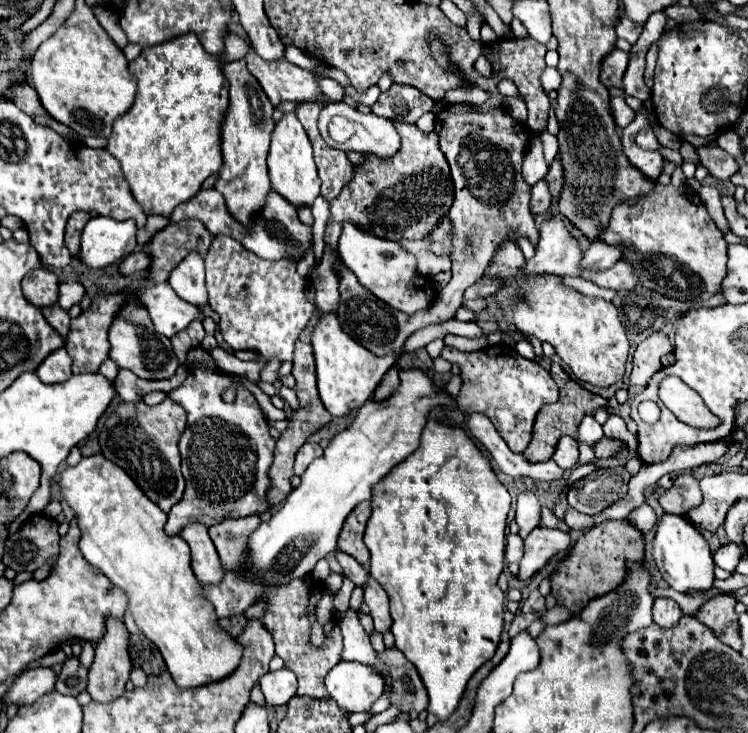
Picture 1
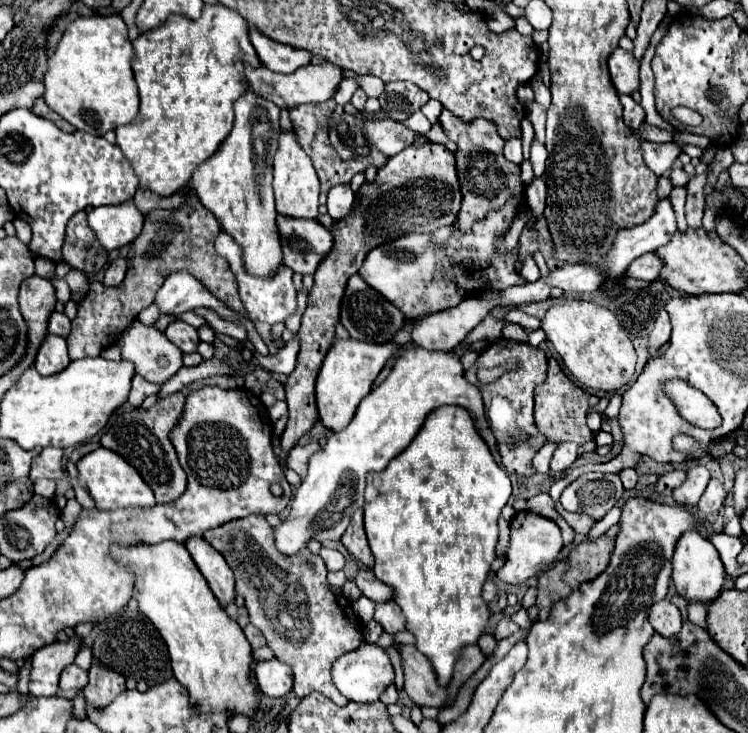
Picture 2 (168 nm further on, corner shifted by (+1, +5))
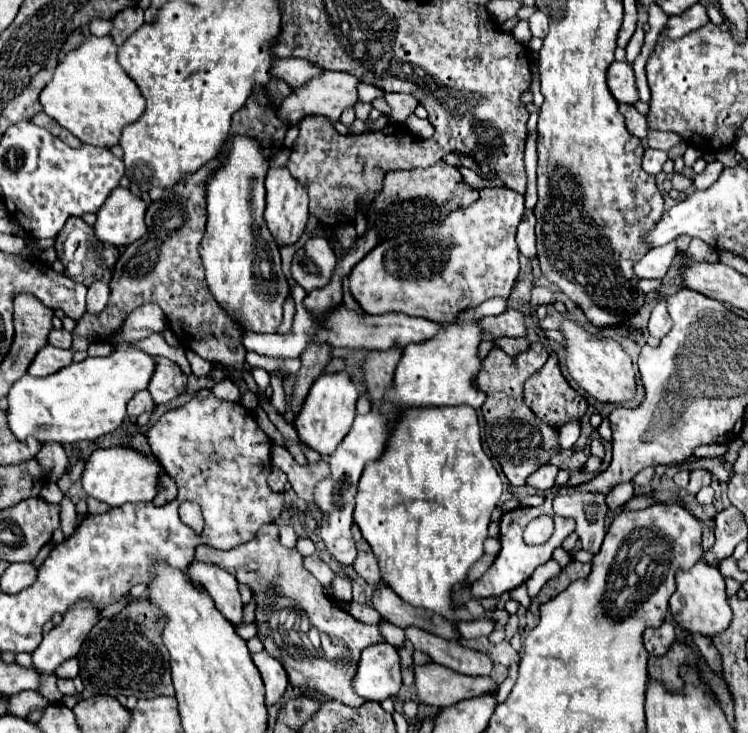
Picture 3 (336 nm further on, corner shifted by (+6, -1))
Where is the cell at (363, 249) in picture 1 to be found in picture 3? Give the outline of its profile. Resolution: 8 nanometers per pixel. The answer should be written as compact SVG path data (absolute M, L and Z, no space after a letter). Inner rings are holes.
M482 189L480 199L470 207L462 207L450 213L436 229L412 237L406 235L406 243L386 241L372 249L350 273L350 291L362 309L370 315L406 313L432 319L438 323L450 323L462 309L478 307L492 297L506 297L518 277L518 245L514 241L516 227L524 215L524 195L510 189Z

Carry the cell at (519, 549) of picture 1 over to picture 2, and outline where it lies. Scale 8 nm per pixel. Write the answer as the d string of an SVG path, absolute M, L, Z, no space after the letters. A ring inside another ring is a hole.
M503 517L498 520L499 539L496 546L496 553L498 557L504 557L509 547L510 541L510 523Z

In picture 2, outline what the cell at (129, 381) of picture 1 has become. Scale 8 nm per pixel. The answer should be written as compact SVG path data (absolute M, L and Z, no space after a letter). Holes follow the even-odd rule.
M135 375L135 377L133 377L133 385L131 385L129 403L131 403L133 407L141 407L143 399L145 399L145 397L149 397L149 395L155 395L155 393L159 393L159 385L149 383L149 381L145 381L143 377Z

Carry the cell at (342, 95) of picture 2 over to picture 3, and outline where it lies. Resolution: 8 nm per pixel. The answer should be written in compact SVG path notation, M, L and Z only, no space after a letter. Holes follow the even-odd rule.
M358 83L358 99L360 99L362 103L370 103L372 99L382 97L382 95L384 95L384 91L382 91L382 89L378 89L378 87L374 87L374 85Z

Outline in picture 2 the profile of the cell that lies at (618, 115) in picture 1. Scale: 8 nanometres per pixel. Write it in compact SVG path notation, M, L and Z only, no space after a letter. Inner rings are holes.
M621 95L621 103L625 107L625 111L623 111L625 125L637 131L645 123L645 111L643 111L643 107L639 103L635 103L629 95Z

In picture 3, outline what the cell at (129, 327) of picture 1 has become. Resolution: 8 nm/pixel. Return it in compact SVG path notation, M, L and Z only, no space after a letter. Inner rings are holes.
M154 357L154 375L148 383L148 391L154 403L168 403L178 393L184 393L184 389L186 375L182 373L182 369L166 357Z

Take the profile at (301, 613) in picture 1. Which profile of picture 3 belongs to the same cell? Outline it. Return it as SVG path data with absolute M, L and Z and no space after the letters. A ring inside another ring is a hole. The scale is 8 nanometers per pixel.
M276 523L264 525L252 541L228 551L202 545L196 551L196 559L226 569L238 583L252 589L258 637L264 643L264 651L282 663L294 687L320 691L350 707L364 703L364 699L354 693L350 681L356 673L360 651L382 641L378 627L358 623L324 595L322 585L304 567L304 557L296 549L286 549L278 543Z

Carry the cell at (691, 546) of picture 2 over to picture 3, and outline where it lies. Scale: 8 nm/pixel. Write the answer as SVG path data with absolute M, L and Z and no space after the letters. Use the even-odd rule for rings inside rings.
M704 559L698 561L688 571L678 571L676 573L676 591L670 597L670 611L678 625L688 629L690 633L702 633L706 637L712 637L720 631L726 631L726 627L732 621L732 609L728 605L726 597L726 587L724 587L724 577L718 571L718 567L706 563Z

